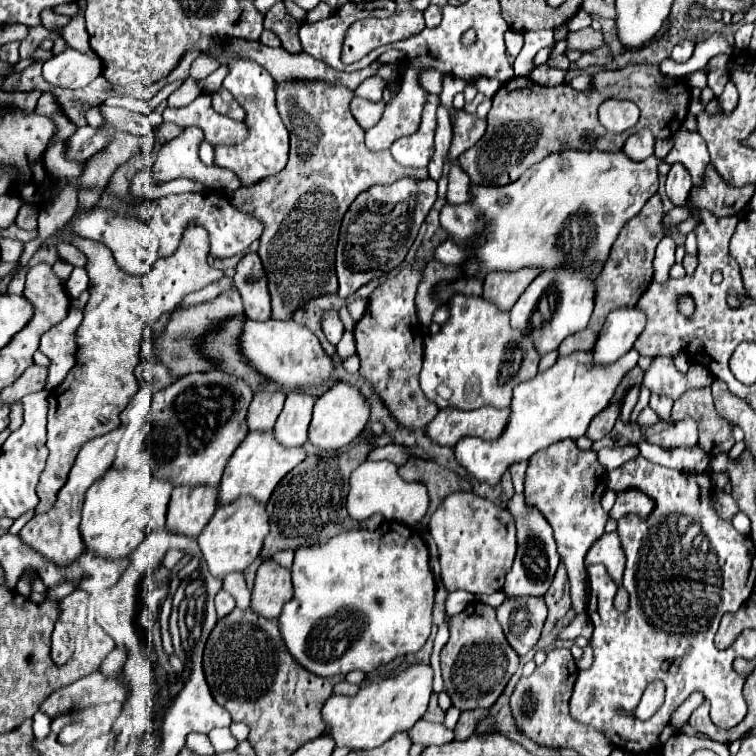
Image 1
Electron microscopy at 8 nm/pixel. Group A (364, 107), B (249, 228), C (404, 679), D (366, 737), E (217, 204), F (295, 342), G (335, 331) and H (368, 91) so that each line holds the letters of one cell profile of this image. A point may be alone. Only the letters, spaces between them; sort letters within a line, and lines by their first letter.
A
B E
C D
F
G
H

